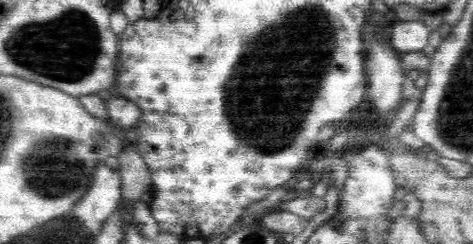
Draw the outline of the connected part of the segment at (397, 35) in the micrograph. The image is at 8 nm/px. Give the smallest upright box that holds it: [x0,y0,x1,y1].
[392,21,431,53]

